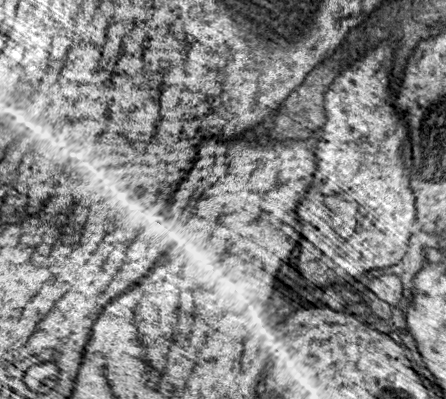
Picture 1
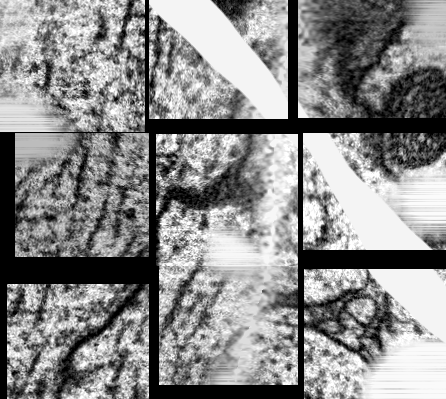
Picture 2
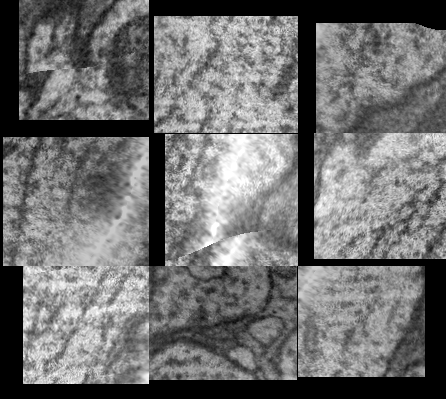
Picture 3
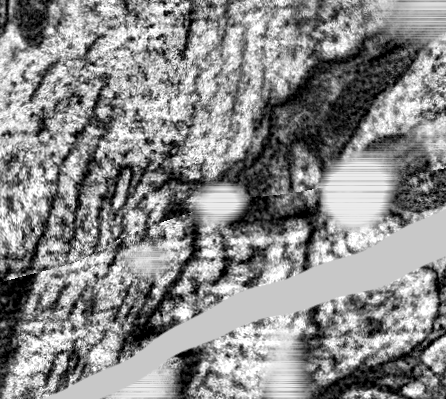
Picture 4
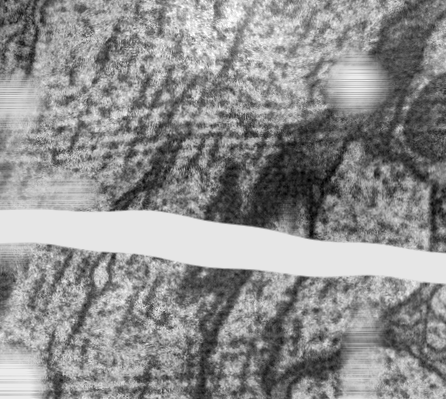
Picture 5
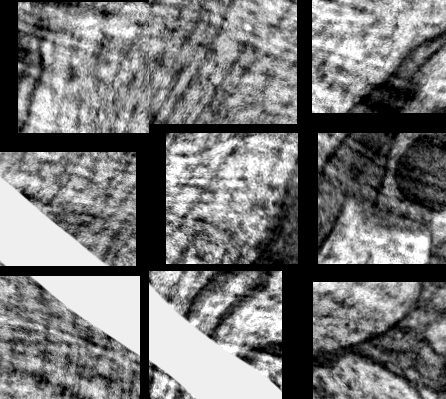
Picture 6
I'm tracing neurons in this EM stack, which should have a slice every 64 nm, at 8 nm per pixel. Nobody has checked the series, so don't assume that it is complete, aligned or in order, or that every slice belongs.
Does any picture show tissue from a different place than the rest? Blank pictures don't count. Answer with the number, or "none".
none

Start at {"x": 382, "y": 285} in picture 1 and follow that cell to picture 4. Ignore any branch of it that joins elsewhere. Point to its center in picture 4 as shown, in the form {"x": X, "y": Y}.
{"x": 439, "y": 355}

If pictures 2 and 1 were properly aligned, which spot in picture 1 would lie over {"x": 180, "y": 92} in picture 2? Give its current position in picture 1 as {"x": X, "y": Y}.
{"x": 245, "y": 59}

